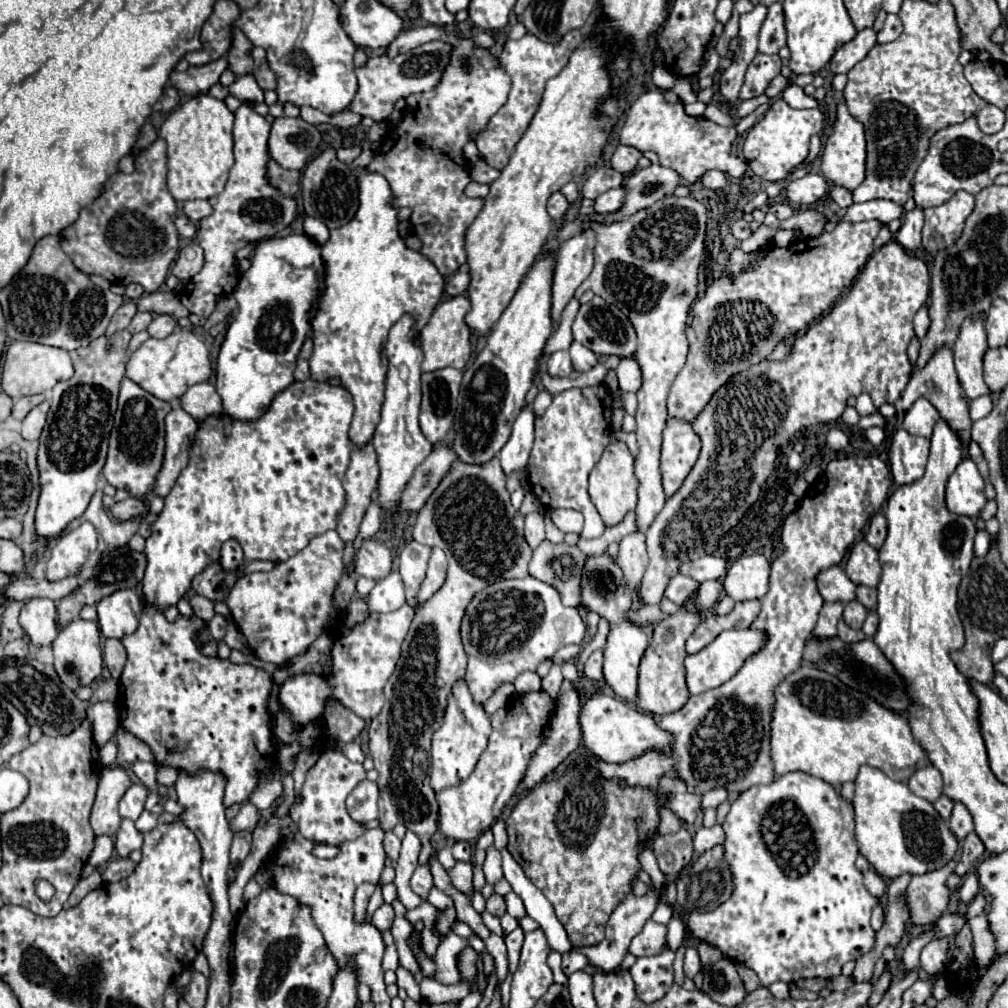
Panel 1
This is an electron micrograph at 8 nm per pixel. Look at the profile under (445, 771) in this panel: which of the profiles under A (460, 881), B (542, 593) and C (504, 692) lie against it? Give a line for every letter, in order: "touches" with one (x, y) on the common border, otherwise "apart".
A: apart
B: touches (471, 695)
C: touches (485, 711)

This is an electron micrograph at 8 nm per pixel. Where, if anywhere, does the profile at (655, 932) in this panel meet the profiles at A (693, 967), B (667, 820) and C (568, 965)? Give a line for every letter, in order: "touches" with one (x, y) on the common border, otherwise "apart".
A: apart
B: apart
C: apart

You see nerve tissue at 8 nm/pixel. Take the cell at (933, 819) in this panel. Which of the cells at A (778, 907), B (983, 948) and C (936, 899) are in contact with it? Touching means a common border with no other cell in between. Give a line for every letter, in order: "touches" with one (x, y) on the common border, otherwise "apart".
A: touches (854, 826)
B: apart
C: touches (937, 869)

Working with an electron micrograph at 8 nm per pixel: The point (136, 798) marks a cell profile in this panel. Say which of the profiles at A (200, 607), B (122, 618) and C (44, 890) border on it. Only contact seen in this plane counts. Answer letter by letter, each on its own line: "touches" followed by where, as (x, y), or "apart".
A: apart
B: apart
C: apart

